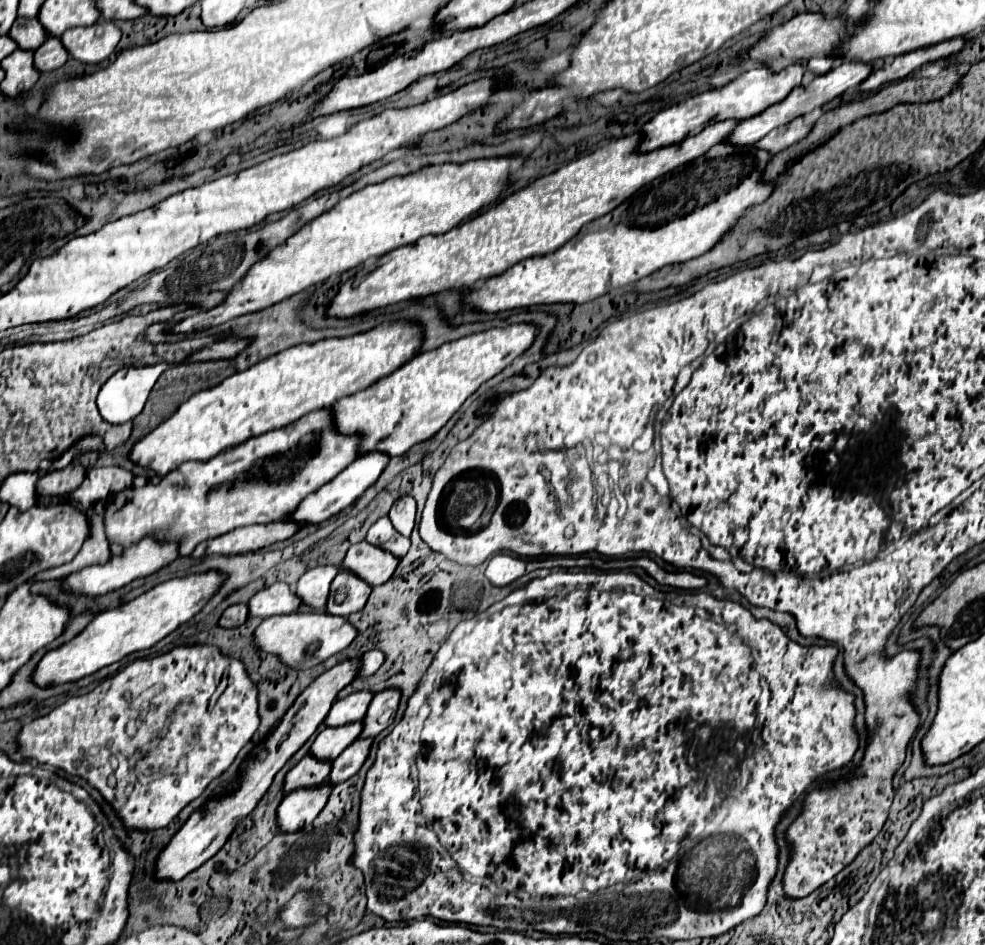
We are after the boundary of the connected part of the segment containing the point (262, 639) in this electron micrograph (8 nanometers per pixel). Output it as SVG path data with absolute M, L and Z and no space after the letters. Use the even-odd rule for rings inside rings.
M292 612L290 616L270 616L266 618L254 632L254 648L258 652L274 654L280 658L282 664L306 670L314 668L316 664L322 664L326 658L338 654L344 650L352 640L356 638L354 626L342 618L342 616L330 616L330 614L316 614L316 612Z

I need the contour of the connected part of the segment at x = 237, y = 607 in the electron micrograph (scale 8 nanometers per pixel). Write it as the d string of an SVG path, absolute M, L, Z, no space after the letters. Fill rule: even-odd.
M234 604L224 610L220 618L220 628L238 628L248 618L248 606L246 604Z

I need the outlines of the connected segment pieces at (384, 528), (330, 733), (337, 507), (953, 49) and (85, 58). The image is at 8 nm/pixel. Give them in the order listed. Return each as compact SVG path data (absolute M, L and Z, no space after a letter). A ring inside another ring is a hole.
M380 518L370 530L368 530L368 536L366 536L366 542L394 554L396 558L404 558L408 548L410 548L410 538L402 536L400 532L396 532L396 528L388 522L388 518Z
M352 722L340 728L324 728L316 740L310 746L310 756L314 754L314 758L318 760L334 760L338 758L360 734L362 724L360 722Z
M370 452L370 454L362 454L360 458L356 458L342 474L338 474L338 478L334 478L328 486L322 486L318 492L310 494L308 498L304 498L302 506L290 516L296 522L308 522L308 524L320 524L324 520L328 520L330 516L346 510L352 502L356 502L356 498L360 498L376 480L378 476L384 472L384 468L388 466L390 456L382 454L382 452Z
M952 38L952 40L946 40L942 44L934 44L934 46L928 46L928 48L912 50L912 52L902 54L902 56L898 54L898 56L886 58L880 66L874 68L870 78L866 82L862 82L862 86L858 90L860 92L870 92L870 90L878 90L884 84L902 80L910 72L918 70L920 66L924 66L928 62L938 62L938 60L944 60L944 58L960 52L966 46L966 42L968 42L966 38Z
M98 20L86 28L66 30L60 40L72 58L84 64L98 64L114 52L120 40L120 30L112 22Z

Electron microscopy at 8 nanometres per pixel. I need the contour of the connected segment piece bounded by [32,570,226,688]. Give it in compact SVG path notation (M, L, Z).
M218 570L196 572L182 578L170 578L118 608L100 612L74 640L66 642L56 650L50 650L40 660L32 676L34 682L40 688L74 682L94 674L104 666L110 666L112 662L118 662L130 652L152 648L156 642L166 638L178 626L192 620L208 604L208 600L224 586L224 582L226 576Z

